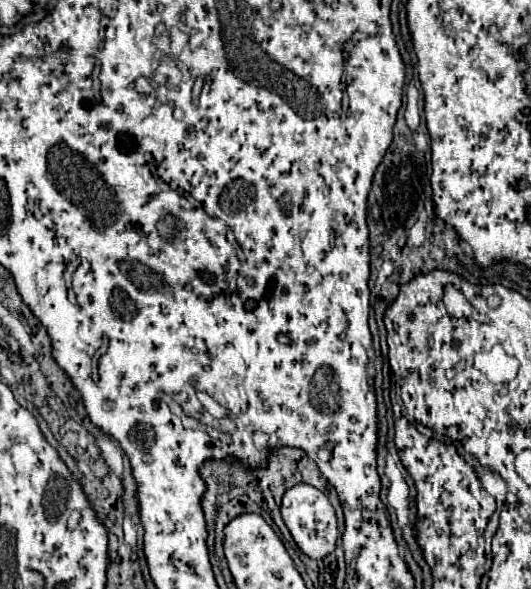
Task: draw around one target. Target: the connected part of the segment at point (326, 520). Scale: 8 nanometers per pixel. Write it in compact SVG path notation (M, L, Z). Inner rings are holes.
M295 484L293 490L293 502L283 500L283 512L293 512L295 510L295 516L283 516L295 544L311 558L315 560L321 560L325 558L327 554L331 554L335 550L335 542L337 542L337 522L335 522L335 514L333 514L333 506L329 504L327 496L323 492L319 492L317 488L313 486L307 486L307 484ZM305 494L307 494L307 506L305 506Z

